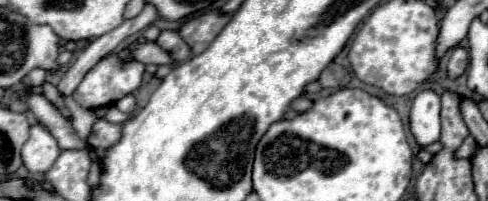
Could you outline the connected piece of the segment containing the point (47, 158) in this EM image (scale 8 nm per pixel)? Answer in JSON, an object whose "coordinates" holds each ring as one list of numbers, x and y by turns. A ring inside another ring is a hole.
{"coordinates":[[39,123,33,125,31,137,21,149,23,165,29,169,29,173,39,175,39,173,49,171,49,167,53,167,59,153,61,153,61,149,59,149,57,141,53,139,53,135,49,135,49,131,45,127,41,127]]}

